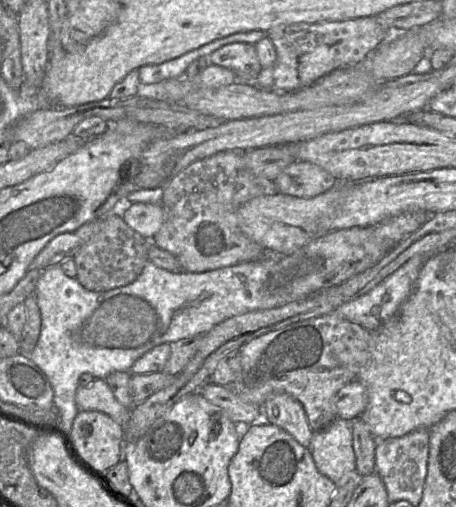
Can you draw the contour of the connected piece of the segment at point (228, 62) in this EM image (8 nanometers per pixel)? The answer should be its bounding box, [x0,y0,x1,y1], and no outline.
[209,43,262,81]

